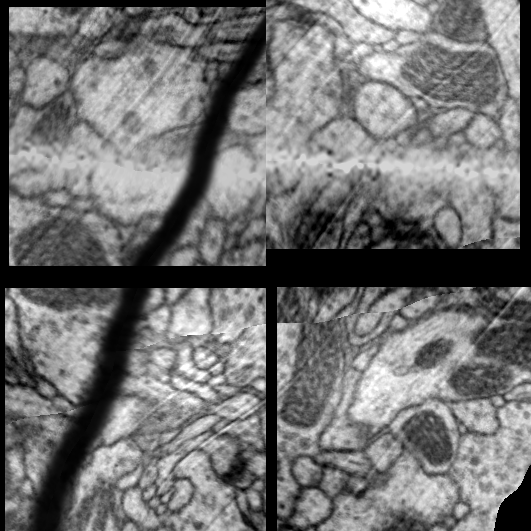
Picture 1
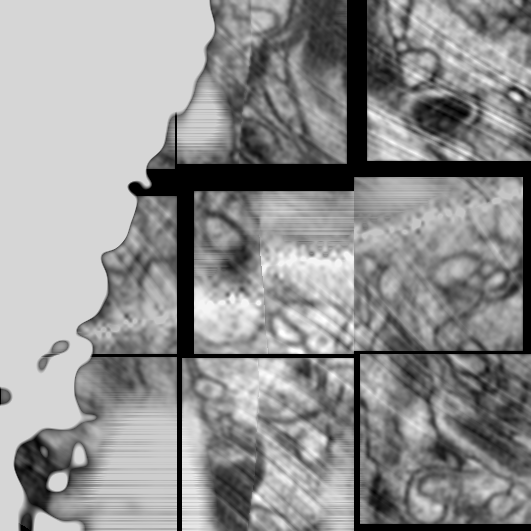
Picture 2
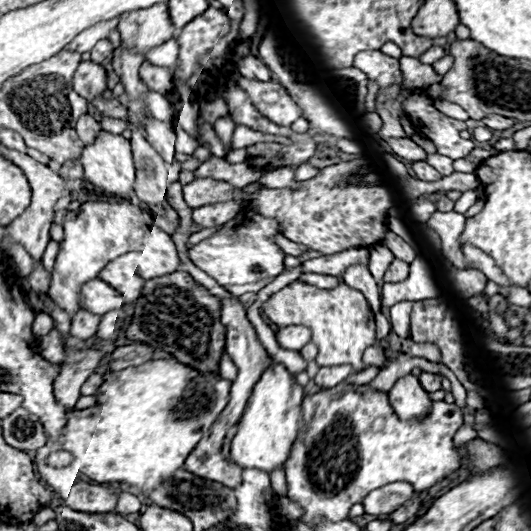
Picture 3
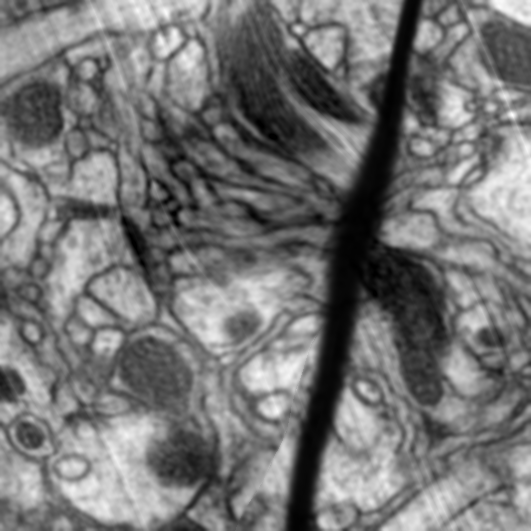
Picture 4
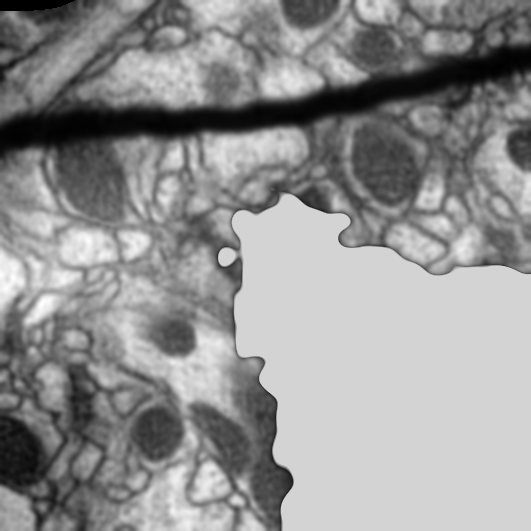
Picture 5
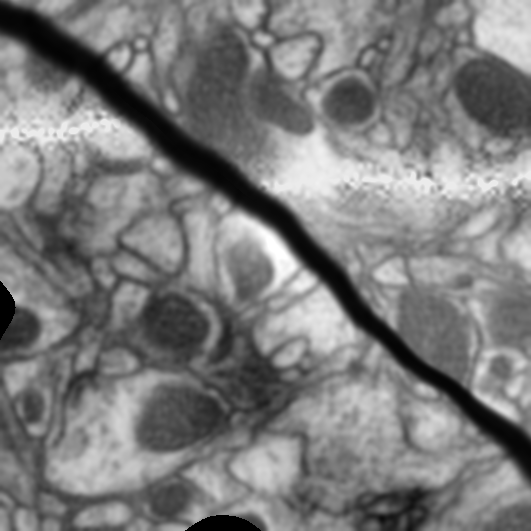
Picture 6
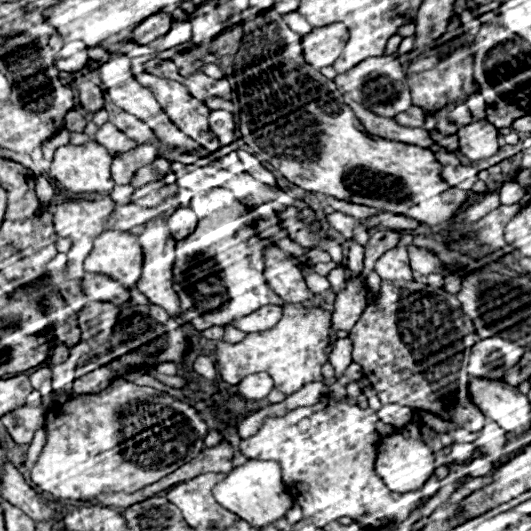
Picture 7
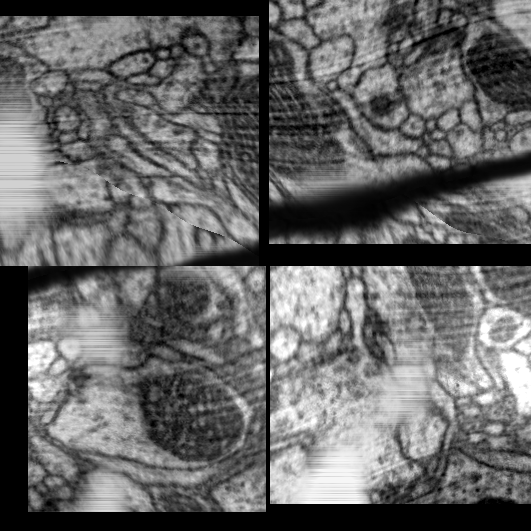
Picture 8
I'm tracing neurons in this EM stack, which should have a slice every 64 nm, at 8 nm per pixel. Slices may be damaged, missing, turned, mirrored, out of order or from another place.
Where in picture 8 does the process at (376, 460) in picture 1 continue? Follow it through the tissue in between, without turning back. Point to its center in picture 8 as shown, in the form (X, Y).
(414, 126)

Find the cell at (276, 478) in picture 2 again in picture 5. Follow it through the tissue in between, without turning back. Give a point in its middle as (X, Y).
(207, 93)

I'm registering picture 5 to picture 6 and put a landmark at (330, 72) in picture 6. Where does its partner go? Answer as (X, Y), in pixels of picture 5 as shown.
(176, 463)

